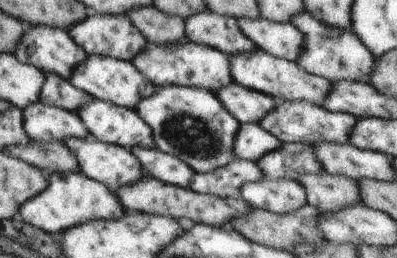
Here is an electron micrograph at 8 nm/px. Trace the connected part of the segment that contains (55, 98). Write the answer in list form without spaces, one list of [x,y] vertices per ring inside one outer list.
[[[46,73],[47,80],[42,90],[41,102],[65,110],[74,111],[94,98],[78,89],[69,79],[55,73]]]

